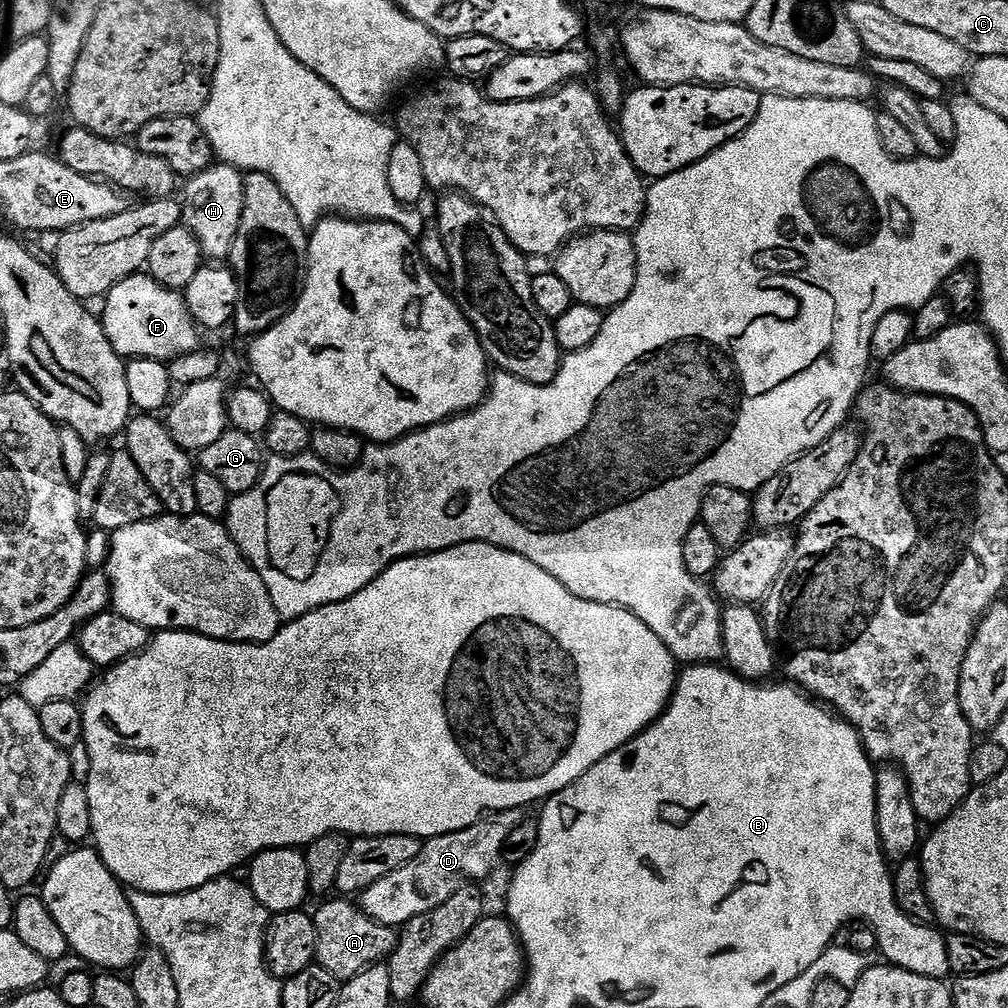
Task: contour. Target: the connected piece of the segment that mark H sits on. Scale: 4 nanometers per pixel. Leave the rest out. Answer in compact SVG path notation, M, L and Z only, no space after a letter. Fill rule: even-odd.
M214 162L211 167L191 177L182 195L182 224L194 234L200 255L208 262L224 262L232 255L238 222L242 222L245 173L228 164Z

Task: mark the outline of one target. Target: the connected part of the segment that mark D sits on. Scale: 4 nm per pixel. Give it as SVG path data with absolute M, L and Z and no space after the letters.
M518 808L505 812L491 813L472 824L466 830L458 830L454 834L442 834L433 840L423 841L418 858L414 862L406 862L406 866L398 866L394 874L386 874L386 878L378 878L374 886L359 893L358 903L364 913L374 918L387 928L399 929L410 922L410 918L418 918L418 914L426 914L438 906L442 906L458 889L466 884L481 882L501 863L504 855L504 843L514 830L526 819L525 813Z

